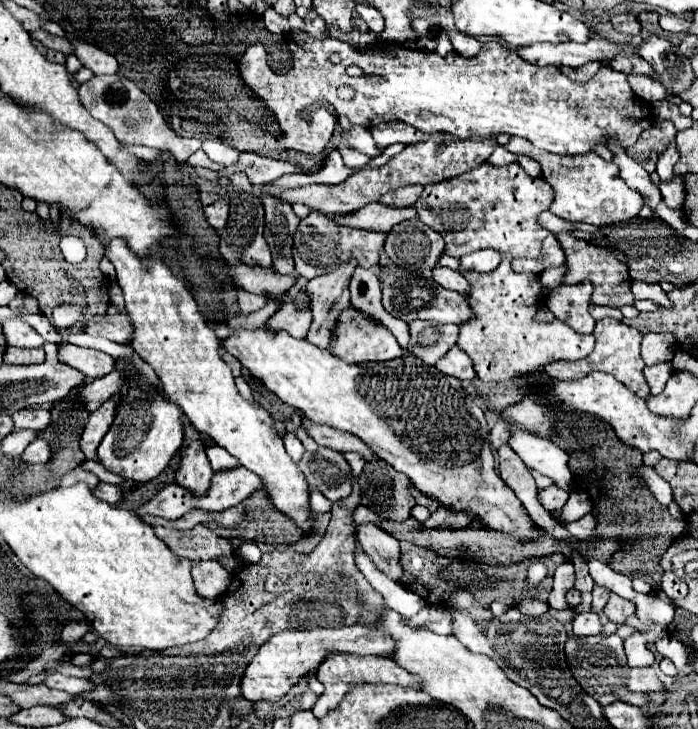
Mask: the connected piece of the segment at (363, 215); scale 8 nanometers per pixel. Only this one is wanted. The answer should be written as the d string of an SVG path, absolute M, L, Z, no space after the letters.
M371 203L351 215L345 217L333 217L335 223L347 225L347 227L357 227L357 229L369 229L369 231L381 231L389 233L397 223L413 219L415 217L415 207L383 207L383 203Z

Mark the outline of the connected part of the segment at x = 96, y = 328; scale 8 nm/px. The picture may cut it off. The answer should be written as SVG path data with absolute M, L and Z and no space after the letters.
M99 315L99 317L91 317L83 323L83 331L89 335L99 335L105 337L109 341L115 343L123 343L125 339L129 339L133 335L133 327L129 325L129 317L123 315Z

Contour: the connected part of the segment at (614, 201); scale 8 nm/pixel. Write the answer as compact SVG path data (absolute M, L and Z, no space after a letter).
M511 137L505 145L511 153L523 153L539 161L543 169L543 177L555 189L555 201L551 203L549 211L567 221L579 221L589 225L615 225L623 221L631 221L639 215L643 207L643 197L631 189L619 175L619 167L615 163L603 161L599 155L583 155L583 159L575 157L561 157L547 151L539 151L531 143L519 137Z

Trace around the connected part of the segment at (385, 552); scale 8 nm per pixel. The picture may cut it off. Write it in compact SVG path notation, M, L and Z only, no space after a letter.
M367 523L367 525L359 525L357 541L385 575L389 575L393 581L401 581L403 567L399 555L399 541L393 535L381 531L373 523Z

